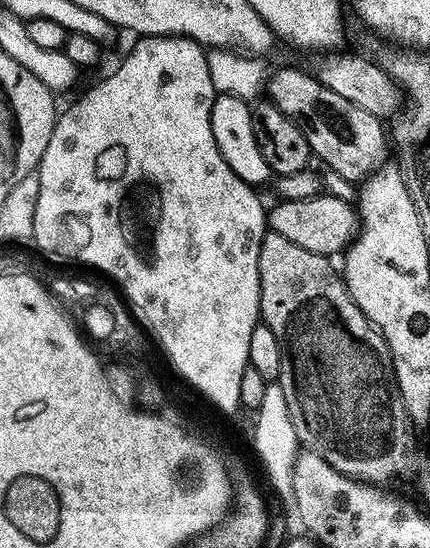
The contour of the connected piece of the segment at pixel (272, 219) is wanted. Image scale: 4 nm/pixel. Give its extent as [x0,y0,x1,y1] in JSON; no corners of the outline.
[266,191,358,259]

